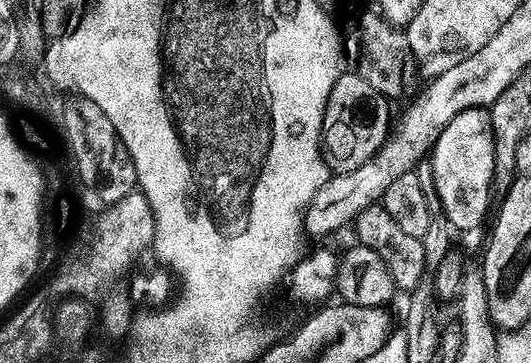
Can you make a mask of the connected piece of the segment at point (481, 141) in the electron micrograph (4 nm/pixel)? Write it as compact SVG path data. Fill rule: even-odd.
M483 107L466 108L458 113L432 146L430 158L433 163L434 189L441 199L446 217L457 232L477 230L478 224L490 203L491 177L494 172L494 149L491 117Z

